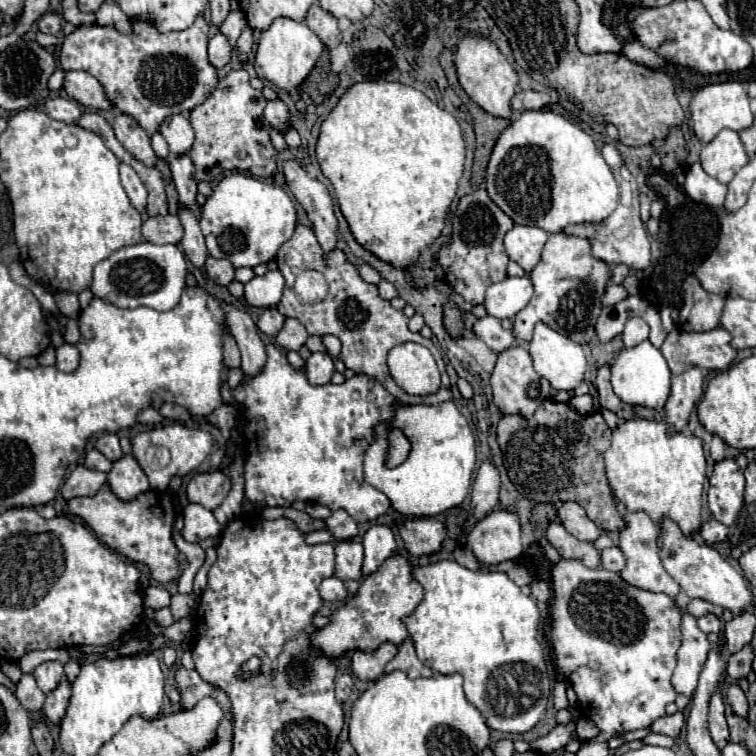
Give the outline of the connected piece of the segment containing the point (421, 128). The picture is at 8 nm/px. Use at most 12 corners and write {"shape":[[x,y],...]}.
{"shape":[[352,84],[316,158],[356,240],[402,268],[464,172],[452,114]]}

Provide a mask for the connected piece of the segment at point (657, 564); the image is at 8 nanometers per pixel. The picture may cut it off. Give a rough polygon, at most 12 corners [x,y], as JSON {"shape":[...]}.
{"shape":[[644,512],[626,520],[620,576],[636,588],[664,592],[674,602],[678,582],[658,556],[658,526]]}

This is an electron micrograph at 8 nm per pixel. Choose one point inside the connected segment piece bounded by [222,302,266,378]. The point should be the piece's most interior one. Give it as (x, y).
(253, 351)

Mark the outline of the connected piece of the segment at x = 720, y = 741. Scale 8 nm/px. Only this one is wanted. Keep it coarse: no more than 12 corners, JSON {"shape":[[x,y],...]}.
{"shape":[[720,692],[710,696],[708,730],[722,750],[728,744],[728,724]]}

